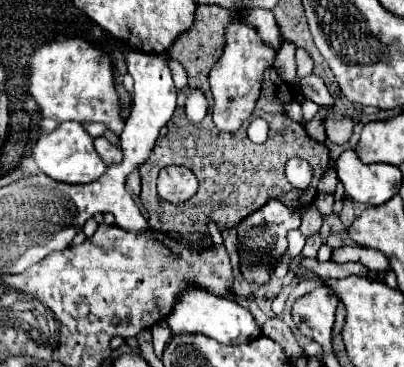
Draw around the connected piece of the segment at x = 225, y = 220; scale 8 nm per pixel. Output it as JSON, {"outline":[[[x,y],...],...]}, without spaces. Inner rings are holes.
{"outline":[[[267,68],[267,78],[263,80],[261,96],[259,96],[257,110],[255,110],[257,118],[265,118],[269,122],[269,138],[263,144],[249,142],[245,126],[239,132],[227,134],[227,132],[215,130],[211,116],[207,116],[199,124],[189,122],[183,114],[185,96],[187,96],[185,88],[177,90],[177,112],[173,114],[173,118],[167,124],[167,128],[169,128],[167,136],[157,138],[155,148],[151,150],[147,162],[139,166],[141,184],[143,184],[141,202],[149,212],[151,230],[155,228],[175,240],[183,240],[193,246],[205,248],[207,244],[211,244],[211,240],[193,240],[193,230],[195,232],[205,230],[205,224],[209,220],[213,220],[217,224],[217,228],[223,232],[223,230],[235,228],[243,218],[247,218],[249,214],[259,210],[263,204],[267,204],[269,198],[277,198],[285,206],[291,206],[291,208],[297,208],[297,206],[305,208],[313,202],[313,198],[317,194],[317,182],[323,176],[325,166],[329,164],[329,150],[325,144],[311,140],[301,124],[297,124],[285,116],[281,102],[293,100],[293,88],[287,86],[279,78],[275,68]],[[295,156],[307,160],[313,168],[313,180],[309,184],[309,190],[297,190],[285,178],[285,164],[289,158],[295,158]],[[169,164],[187,166],[199,180],[199,190],[189,202],[193,204],[193,210],[201,210],[203,216],[187,218],[189,224],[183,224],[183,226],[167,226],[167,202],[161,202],[161,198],[155,190],[155,180],[157,180],[159,170]],[[191,222],[195,222],[195,224],[191,224]]]}

